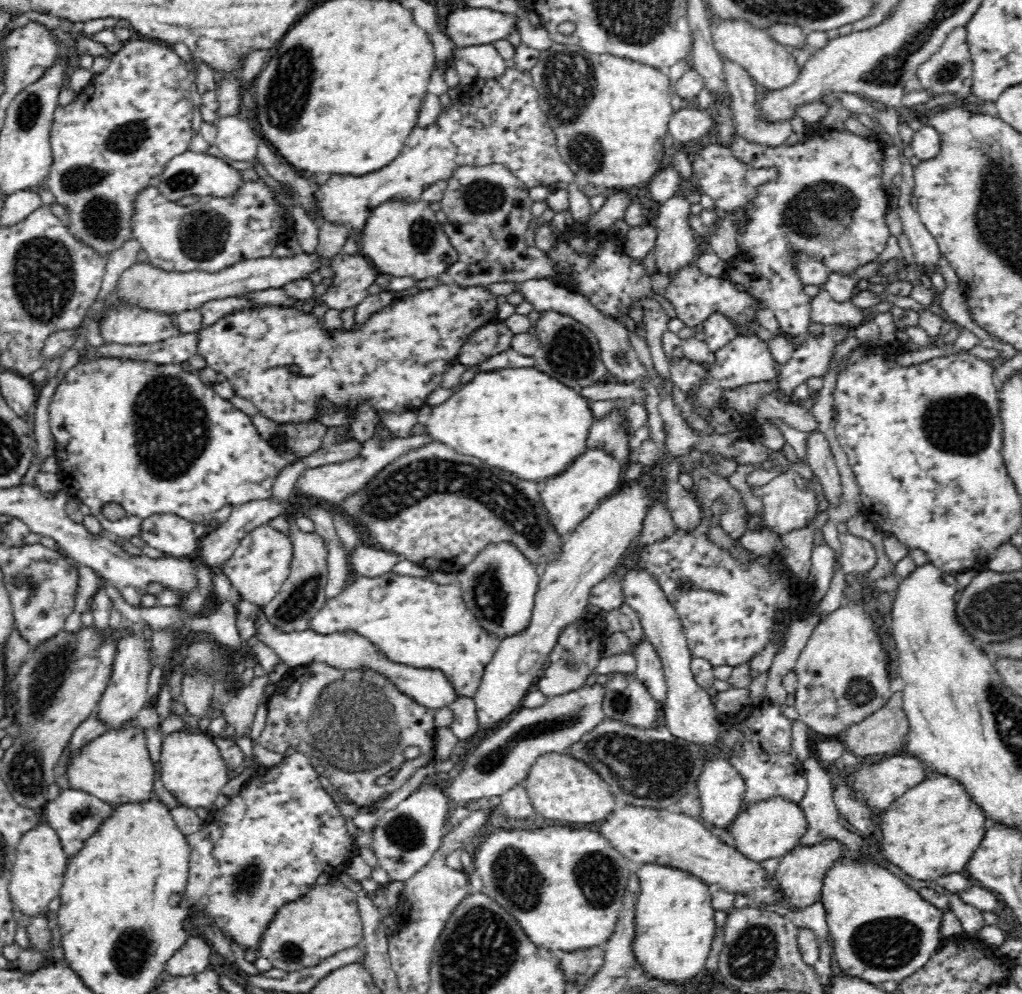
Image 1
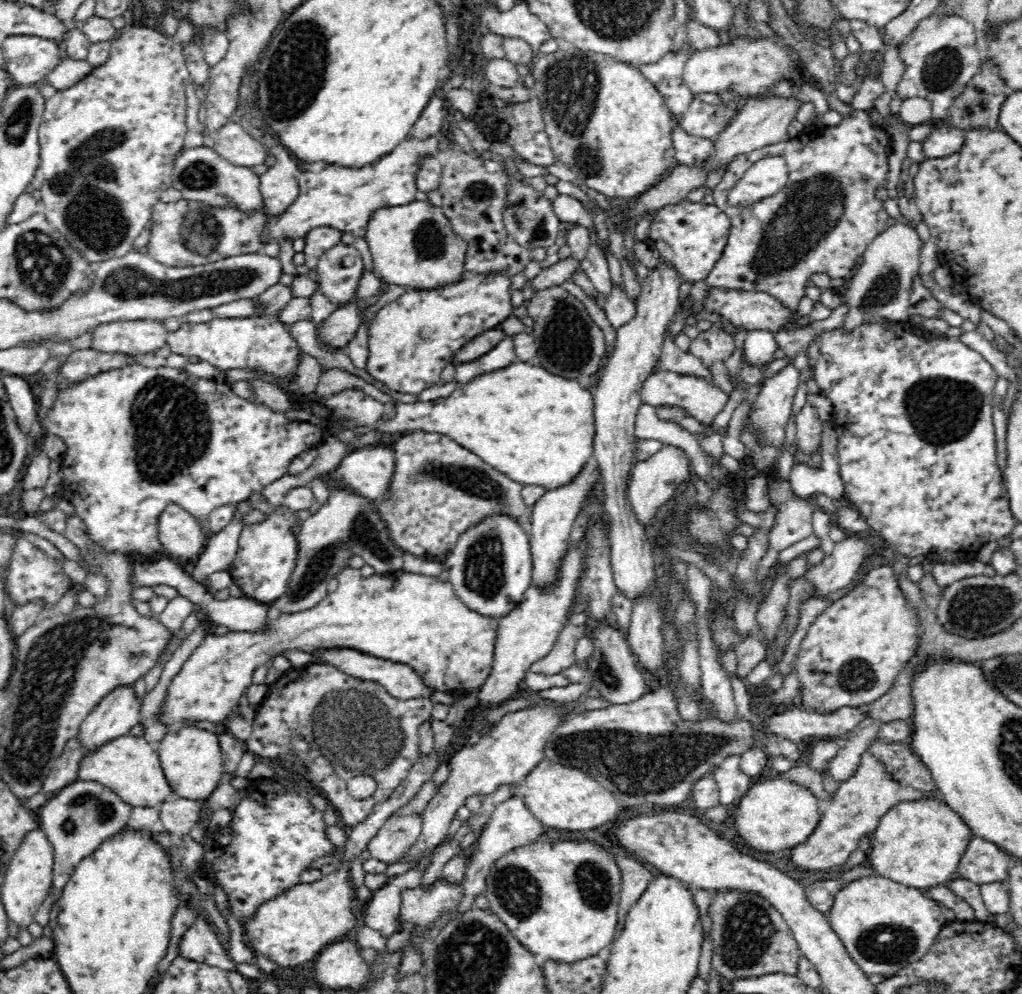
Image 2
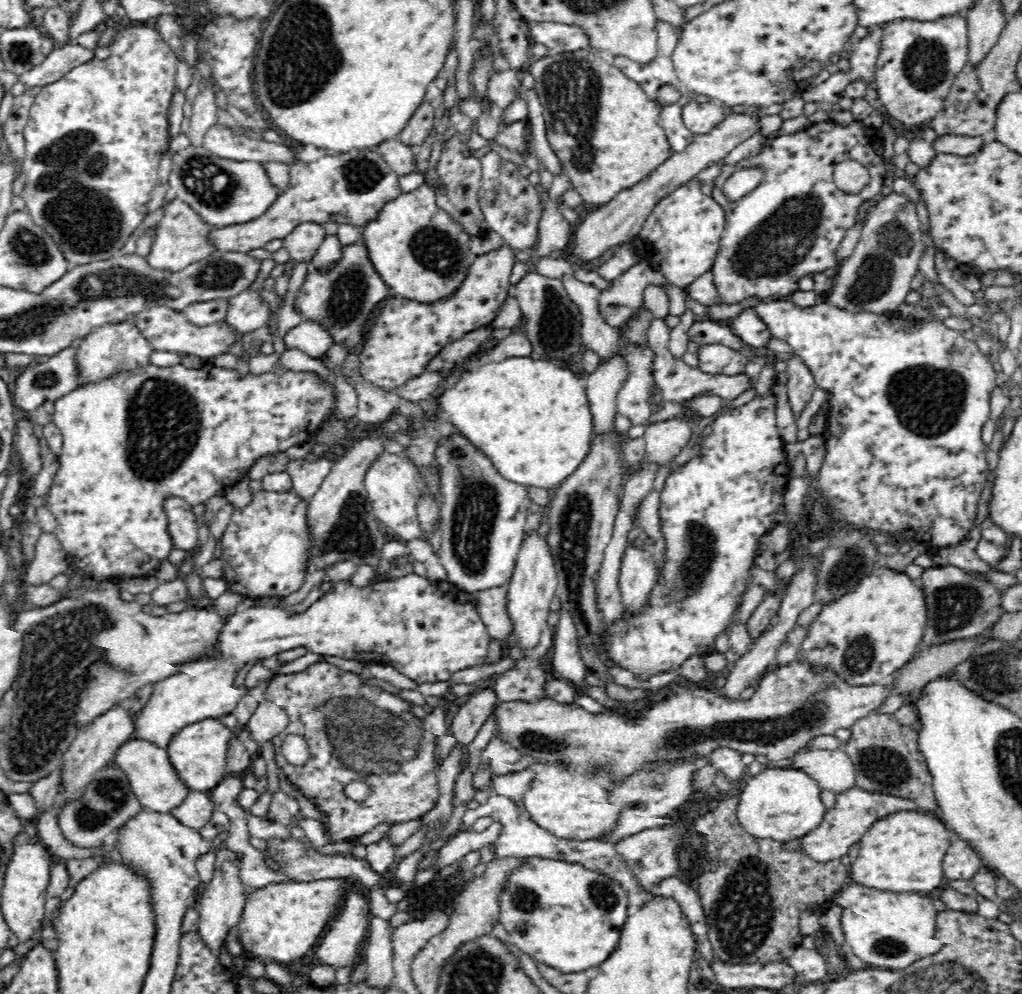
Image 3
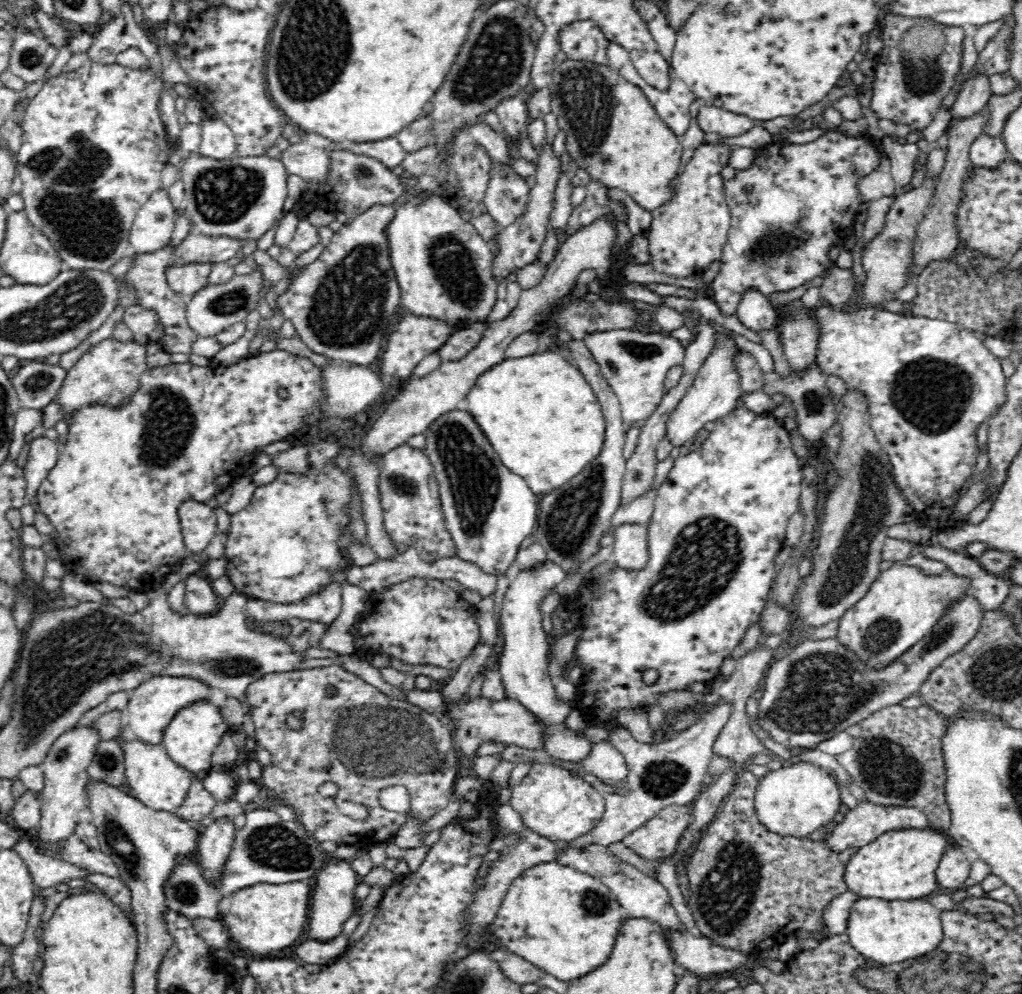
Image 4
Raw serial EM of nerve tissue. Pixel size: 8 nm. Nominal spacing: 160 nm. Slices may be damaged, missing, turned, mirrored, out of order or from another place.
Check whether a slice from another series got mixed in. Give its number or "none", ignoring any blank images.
none

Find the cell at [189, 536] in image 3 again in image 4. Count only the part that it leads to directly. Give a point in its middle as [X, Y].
[199, 523]

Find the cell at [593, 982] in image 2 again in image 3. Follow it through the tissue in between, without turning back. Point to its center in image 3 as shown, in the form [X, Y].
[573, 984]

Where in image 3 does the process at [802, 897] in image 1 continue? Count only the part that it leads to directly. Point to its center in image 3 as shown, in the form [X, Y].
[855, 812]

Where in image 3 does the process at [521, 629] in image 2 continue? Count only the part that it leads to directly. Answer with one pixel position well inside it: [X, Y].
[490, 603]

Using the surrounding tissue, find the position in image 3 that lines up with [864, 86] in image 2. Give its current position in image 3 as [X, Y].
[857, 84]

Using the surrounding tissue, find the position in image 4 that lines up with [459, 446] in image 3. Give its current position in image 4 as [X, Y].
[466, 448]

